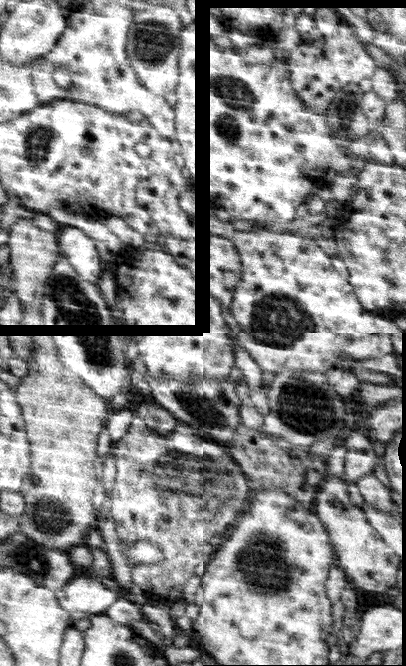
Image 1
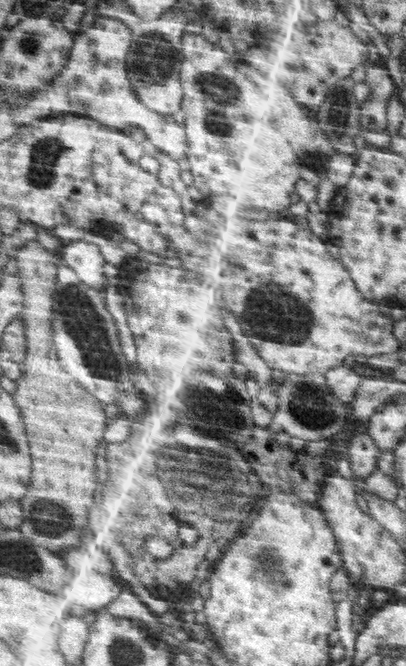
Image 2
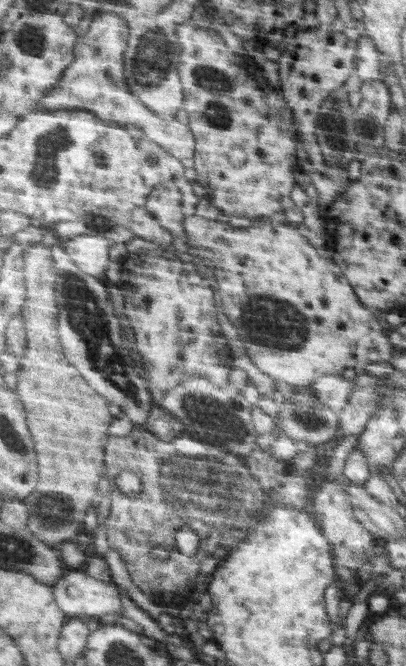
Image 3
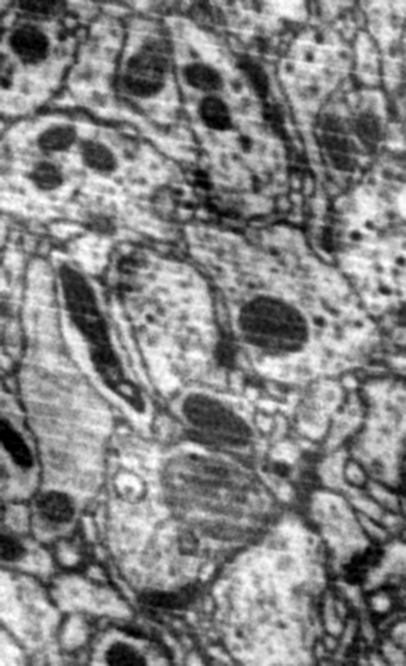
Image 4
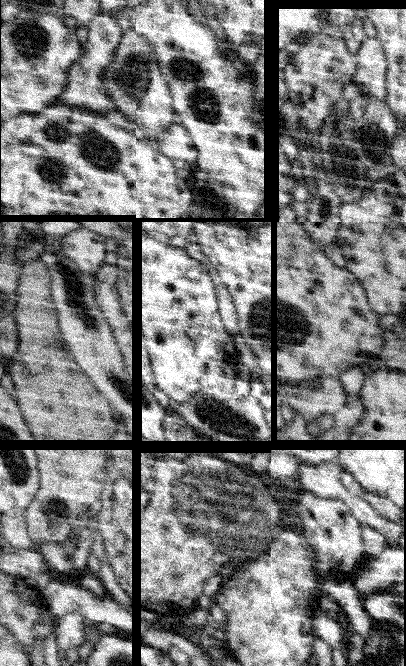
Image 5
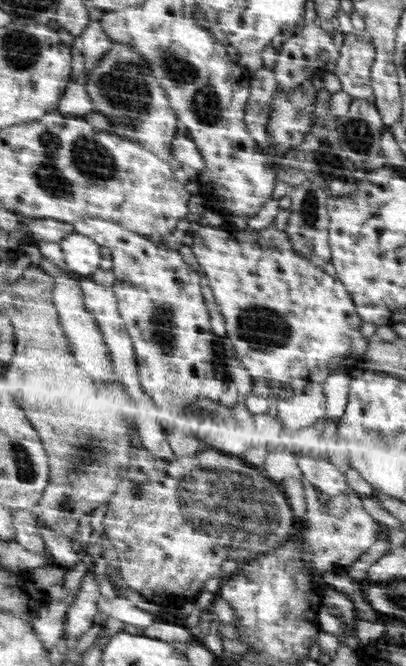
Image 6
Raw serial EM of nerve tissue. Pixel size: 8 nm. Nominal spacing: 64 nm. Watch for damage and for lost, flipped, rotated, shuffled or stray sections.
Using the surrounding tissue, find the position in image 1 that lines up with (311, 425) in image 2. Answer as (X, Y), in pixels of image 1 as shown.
(304, 429)

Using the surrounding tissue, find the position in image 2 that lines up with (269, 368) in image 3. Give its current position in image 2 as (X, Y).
(271, 362)

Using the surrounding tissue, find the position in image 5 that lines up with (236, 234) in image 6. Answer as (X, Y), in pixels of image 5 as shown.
(248, 232)

